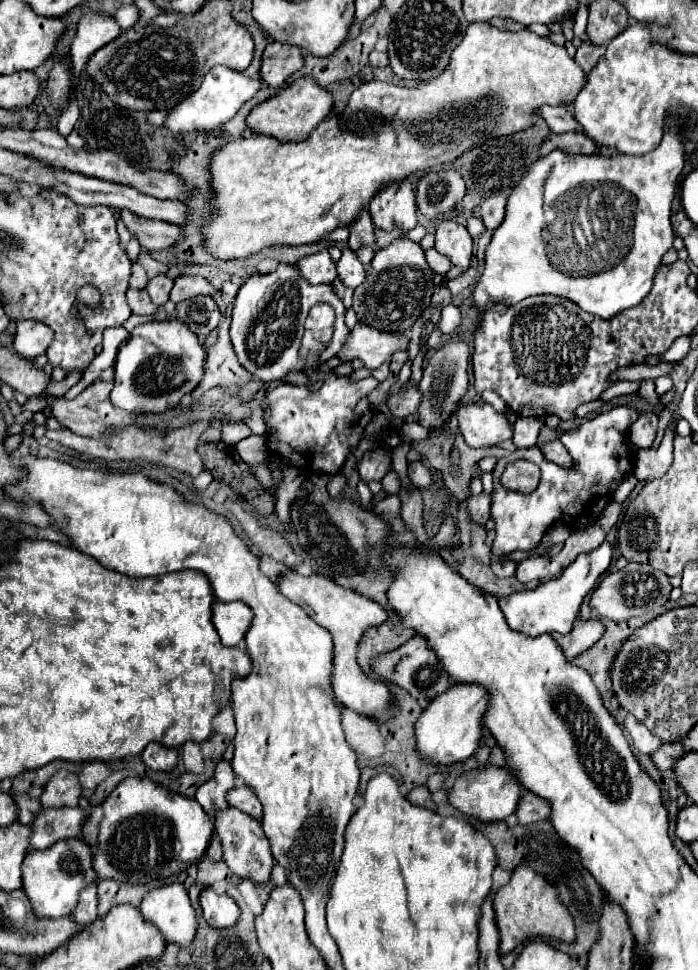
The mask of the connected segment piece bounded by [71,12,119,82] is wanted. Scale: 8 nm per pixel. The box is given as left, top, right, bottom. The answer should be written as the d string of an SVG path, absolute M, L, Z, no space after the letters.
M95 12L83 14L77 36L71 44L71 76L73 82L85 72L89 56L119 36L119 26L113 18Z

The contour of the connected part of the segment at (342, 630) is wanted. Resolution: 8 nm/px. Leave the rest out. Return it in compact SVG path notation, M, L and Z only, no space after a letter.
M295 570L281 574L277 580L277 586L283 596L287 596L291 602L301 604L309 612L309 616L323 628L327 628L333 636L333 672L331 672L331 688L339 704L373 718L373 712L381 712L381 708L389 708L389 690L383 682L369 680L363 670L357 664L357 646L363 636L363 632L375 624L387 622L385 610L373 602L371 598L365 598L357 592L349 592L343 586L335 584L331 578L321 574L309 574L301 576Z

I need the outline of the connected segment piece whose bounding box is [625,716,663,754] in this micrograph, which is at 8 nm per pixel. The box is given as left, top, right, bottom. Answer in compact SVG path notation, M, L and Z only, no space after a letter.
M627 716L625 718L625 728L629 730L631 734L631 740L633 740L633 746L639 750L639 752L645 752L645 754L653 754L657 750L657 746L661 746L663 742L657 740L657 736L653 736L641 722L637 722L633 716Z

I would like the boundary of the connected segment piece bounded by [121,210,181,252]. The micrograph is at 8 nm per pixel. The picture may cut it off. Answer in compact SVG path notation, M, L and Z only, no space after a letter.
M129 210L121 212L121 220L125 222L125 226L133 234L133 238L139 240L141 248L145 248L147 252L165 250L181 240L181 230L175 224L169 224L163 220L141 218Z

